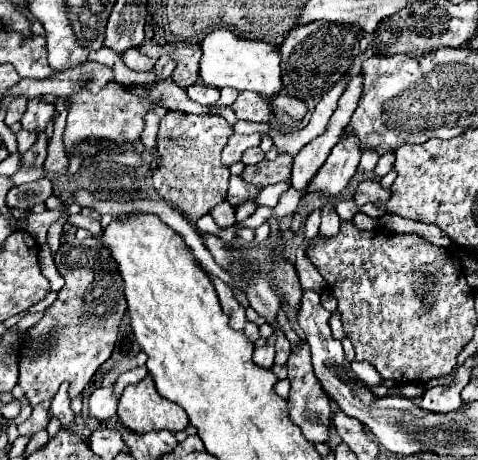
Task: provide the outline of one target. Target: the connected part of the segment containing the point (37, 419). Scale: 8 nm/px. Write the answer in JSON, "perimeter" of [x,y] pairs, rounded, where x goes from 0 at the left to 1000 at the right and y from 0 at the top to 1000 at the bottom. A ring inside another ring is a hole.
{"perimeter":[[[96,867],[96,872],[88,872],[79,885],[71,885],[71,893],[67,893],[63,911],[59,911],[54,920],[38,924],[38,937],[42,937],[42,946],[54,946],[54,941],[79,941],[79,937],[96,933],[96,924],[100,924],[96,893],[100,893],[105,876],[109,876],[109,867]]]}

